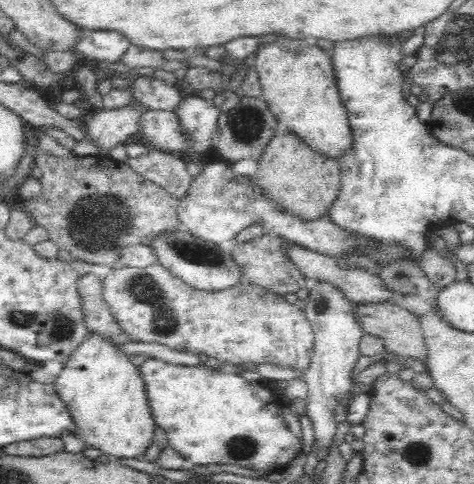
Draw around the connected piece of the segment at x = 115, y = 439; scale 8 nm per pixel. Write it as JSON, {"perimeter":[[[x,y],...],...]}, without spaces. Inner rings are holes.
{"perimeter":[[[90,334],[70,354],[54,387],[76,423],[75,438],[84,441],[86,448],[98,448],[103,459],[115,462],[121,458],[143,458],[153,442],[156,423],[139,368],[114,341]]]}

